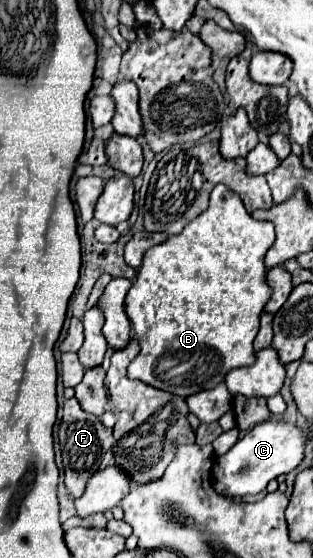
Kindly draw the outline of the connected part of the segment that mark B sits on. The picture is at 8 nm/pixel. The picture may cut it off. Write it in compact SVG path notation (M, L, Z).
M224 184L214 186L208 210L194 218L180 234L150 248L142 258L136 280L124 302L126 316L132 324L132 336L140 344L138 358L128 366L128 378L176 396L190 396L214 388L232 368L254 364L252 342L258 334L264 304L272 296L264 268L264 254L272 244L272 222L254 220L236 192L228 190Z

